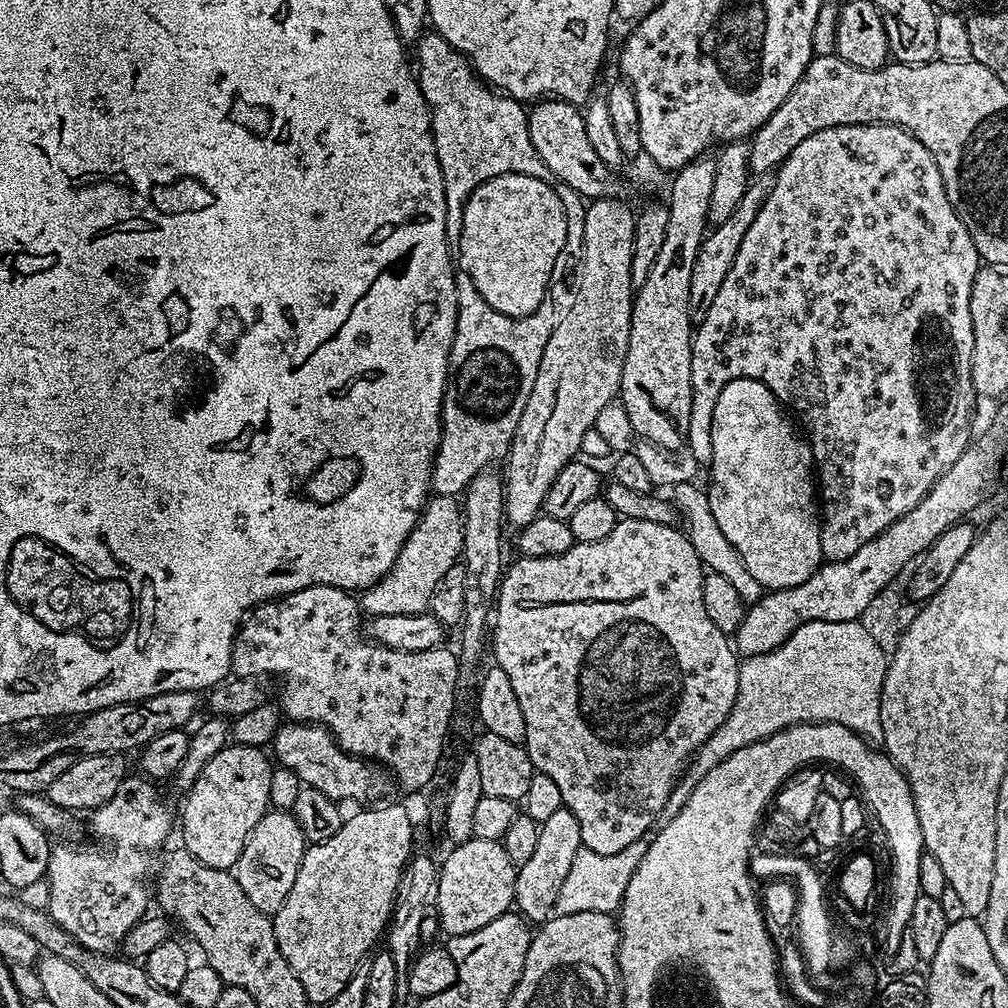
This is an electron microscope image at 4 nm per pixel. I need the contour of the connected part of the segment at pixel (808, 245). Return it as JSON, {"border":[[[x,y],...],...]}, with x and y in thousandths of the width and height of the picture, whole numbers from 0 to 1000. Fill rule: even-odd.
{"border":[[[844,123],[812,129],[812,133],[804,133],[800,141],[792,141],[792,145],[788,145],[786,152],[778,158],[768,174],[770,184],[764,188],[760,200],[756,200],[752,216],[748,216],[744,228],[740,228],[740,236],[736,236],[736,244],[732,244],[732,252],[728,256],[728,264],[724,264],[724,272],[720,272],[720,280],[716,280],[716,288],[712,288],[708,304],[704,304],[700,315],[689,326],[687,335],[687,402],[681,444],[682,447],[687,447],[686,455],[691,461],[705,461],[704,427],[708,415],[708,399],[712,391],[716,391],[716,383],[732,375],[756,378],[770,392],[775,402],[785,406],[788,413],[790,408],[789,416],[796,425],[798,420],[797,428],[802,439],[806,441],[806,455],[812,469],[812,496],[815,501],[813,551],[821,558],[838,556],[849,549],[856,540],[877,528],[893,512],[900,510],[899,502],[895,502],[895,498],[899,498],[901,466],[905,466],[905,454],[899,456],[899,446],[905,446],[905,440],[911,442],[915,438],[927,438],[927,435],[935,431],[935,437],[940,438],[940,423],[962,421],[958,416],[958,409],[966,409],[966,327],[962,315],[962,292],[974,259],[962,228],[958,228],[946,204],[942,204],[935,173],[925,159],[923,149],[919,149],[919,145],[915,145],[915,141],[911,141],[911,137],[904,135],[897,127],[890,127],[887,123]],[[927,409],[938,411],[927,415]],[[915,425],[938,427],[935,427],[935,431],[923,431]]]}

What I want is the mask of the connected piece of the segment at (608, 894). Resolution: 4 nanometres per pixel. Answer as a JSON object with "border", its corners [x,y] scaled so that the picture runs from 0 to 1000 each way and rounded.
{"border":[[[642,832],[621,839],[621,843],[613,843],[613,847],[589,847],[589,843],[577,839],[573,847],[569,847],[569,855],[565,858],[562,872],[558,874],[558,883],[554,883],[551,908],[610,906],[618,895],[621,879],[625,879],[625,871],[629,871],[629,863],[633,863],[633,855],[637,855],[642,842]]]}

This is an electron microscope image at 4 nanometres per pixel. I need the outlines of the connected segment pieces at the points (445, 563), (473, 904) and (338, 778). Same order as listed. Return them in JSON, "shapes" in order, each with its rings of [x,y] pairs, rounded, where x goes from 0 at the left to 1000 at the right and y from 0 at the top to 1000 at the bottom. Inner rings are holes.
{"shapes":[[[[430,491],[417,510],[417,517],[406,530],[391,562],[370,583],[362,583],[356,592],[358,604],[366,612],[379,609],[415,609],[426,606],[435,577],[442,565],[457,555],[460,546],[458,500],[451,492]]],[[[466,832],[447,842],[448,846],[441,851],[440,857],[436,858],[437,874],[433,884],[432,904],[437,904],[437,917],[444,924],[445,930],[461,929],[478,919],[482,915],[490,915],[499,905],[509,900],[512,891],[512,863],[513,857],[506,855],[506,847],[502,847],[499,836],[494,833]]],[[[301,716],[279,717],[278,723],[274,726],[273,742],[274,750],[272,749],[272,754],[277,761],[292,764],[292,768],[296,768],[299,779],[312,784],[319,784],[319,788],[323,788],[323,792],[334,796],[342,796],[341,794],[376,795],[378,793],[376,790],[385,782],[385,774],[387,778],[386,767],[378,759],[366,756],[356,750],[349,750],[346,746],[340,746],[328,726],[319,718],[303,718]]]]}

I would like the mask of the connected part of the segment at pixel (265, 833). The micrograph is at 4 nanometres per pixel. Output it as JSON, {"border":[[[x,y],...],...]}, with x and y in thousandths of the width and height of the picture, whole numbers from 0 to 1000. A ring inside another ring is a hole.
{"border":[[[286,804],[263,806],[252,823],[248,823],[244,839],[240,839],[232,868],[236,879],[240,879],[240,887],[244,887],[250,898],[256,899],[256,903],[260,903],[265,909],[273,909],[280,895],[284,895],[284,887],[288,887],[288,879],[292,879],[292,871],[296,871],[303,840],[300,823]]]}

